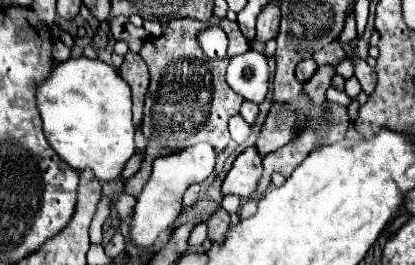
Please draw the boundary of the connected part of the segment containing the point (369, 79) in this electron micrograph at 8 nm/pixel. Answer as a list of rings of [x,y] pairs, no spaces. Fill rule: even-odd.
[[[352,48],[350,58],[352,58],[352,62],[354,62],[354,76],[360,80],[362,90],[364,90],[366,94],[372,94],[374,88],[376,88],[376,72],[374,72],[374,68],[370,68],[362,58],[358,58],[358,56],[354,54],[354,48]]]

